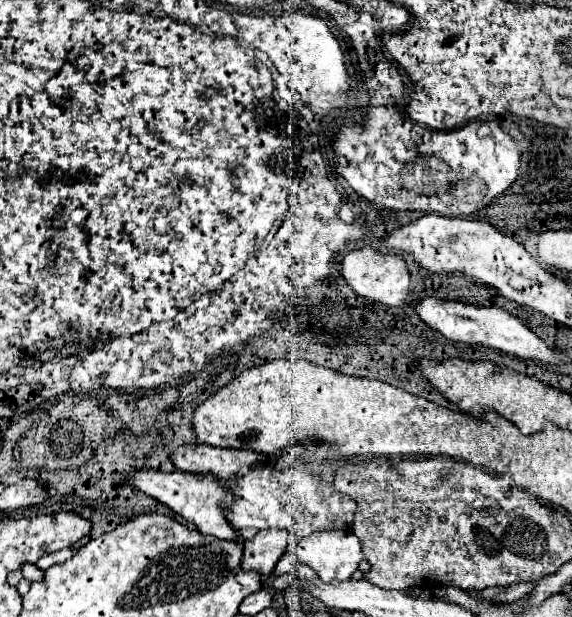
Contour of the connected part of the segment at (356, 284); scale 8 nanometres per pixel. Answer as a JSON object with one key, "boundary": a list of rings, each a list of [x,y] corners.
{"boundary":[[[373,246],[355,248],[355,250],[345,254],[343,278],[359,296],[373,300],[373,302],[381,302],[385,306],[403,306],[407,296],[409,296],[409,292],[407,292],[409,270],[407,270],[405,260],[393,252],[379,252]]]}

